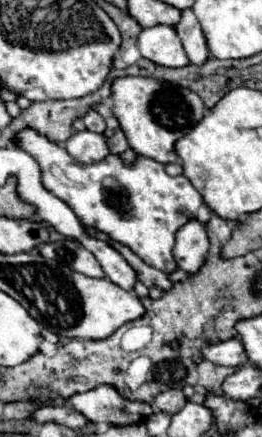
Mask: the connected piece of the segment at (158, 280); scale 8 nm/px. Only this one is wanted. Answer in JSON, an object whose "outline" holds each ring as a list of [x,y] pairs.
{"outline":[[[89,228],[89,232],[91,232],[93,236],[99,236],[101,240],[107,240],[111,246],[115,246],[115,248],[125,256],[125,260],[133,266],[133,270],[137,272],[137,278],[139,278],[147,288],[149,288],[149,286],[157,286],[159,290],[171,288],[171,280],[167,278],[165,272],[161,272],[161,270],[157,270],[157,268],[151,268],[151,266],[143,264],[143,260],[139,260],[139,256],[135,256],[129,248],[123,248],[121,244],[115,244],[113,240],[109,240],[109,236],[103,236],[101,232],[95,232],[93,228]]]}

